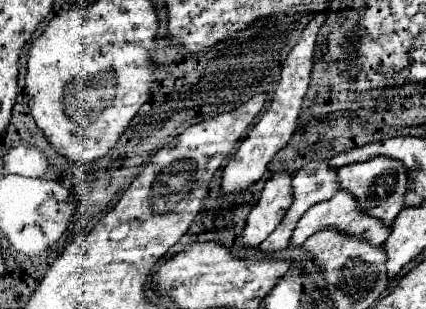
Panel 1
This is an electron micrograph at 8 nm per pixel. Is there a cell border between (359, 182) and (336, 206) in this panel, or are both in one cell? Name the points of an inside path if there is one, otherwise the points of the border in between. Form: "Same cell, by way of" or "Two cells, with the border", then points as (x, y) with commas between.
Two cells, with the border (341, 188), (354, 195), (354, 198), (358, 201), (359, 211), (365, 212), (368, 216), (378, 217), (382, 224), (392, 226)

